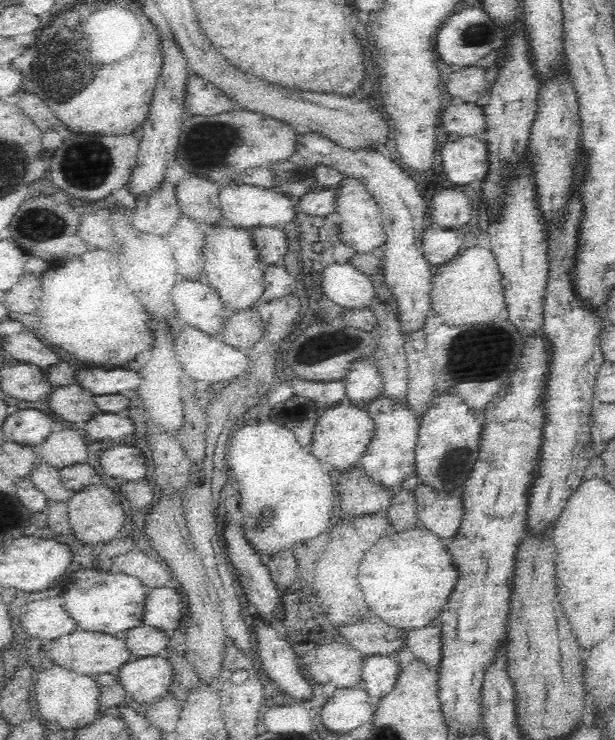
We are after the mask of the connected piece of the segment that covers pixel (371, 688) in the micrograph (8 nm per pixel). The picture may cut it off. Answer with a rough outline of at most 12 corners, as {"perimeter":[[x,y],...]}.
{"perimeter":[[374,655],[361,684],[376,700],[393,691],[404,662]]}

